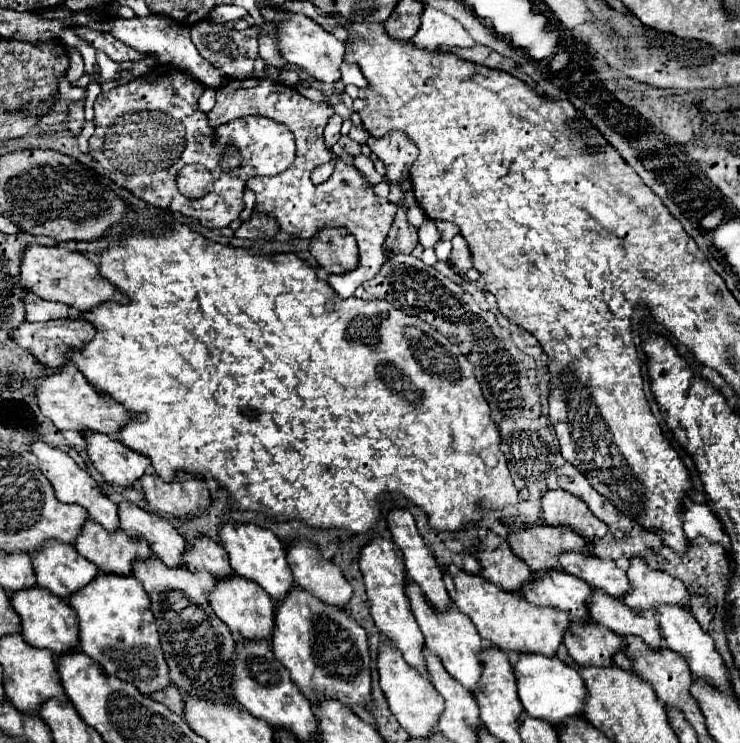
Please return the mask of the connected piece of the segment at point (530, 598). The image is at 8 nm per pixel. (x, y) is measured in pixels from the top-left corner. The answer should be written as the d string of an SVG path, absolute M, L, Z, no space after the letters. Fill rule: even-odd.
M560 567L534 573L532 579L522 585L520 593L532 605L554 605L574 619L588 621L586 599L592 595L592 587L564 573Z

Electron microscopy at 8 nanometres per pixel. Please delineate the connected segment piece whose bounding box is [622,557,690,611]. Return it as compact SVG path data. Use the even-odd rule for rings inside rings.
M632 557L626 573L628 573L630 589L622 601L634 611L654 609L656 605L662 603L686 605L690 599L688 589L676 577L664 571L650 569L642 557Z

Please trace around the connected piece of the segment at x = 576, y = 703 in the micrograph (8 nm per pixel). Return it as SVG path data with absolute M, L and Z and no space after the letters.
M518 653L514 663L514 677L518 683L518 699L524 711L536 719L558 725L568 717L582 717L586 687L580 673L560 661L558 657L544 657L540 653Z

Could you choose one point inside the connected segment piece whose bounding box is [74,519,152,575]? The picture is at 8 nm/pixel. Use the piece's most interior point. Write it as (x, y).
(114, 552)

